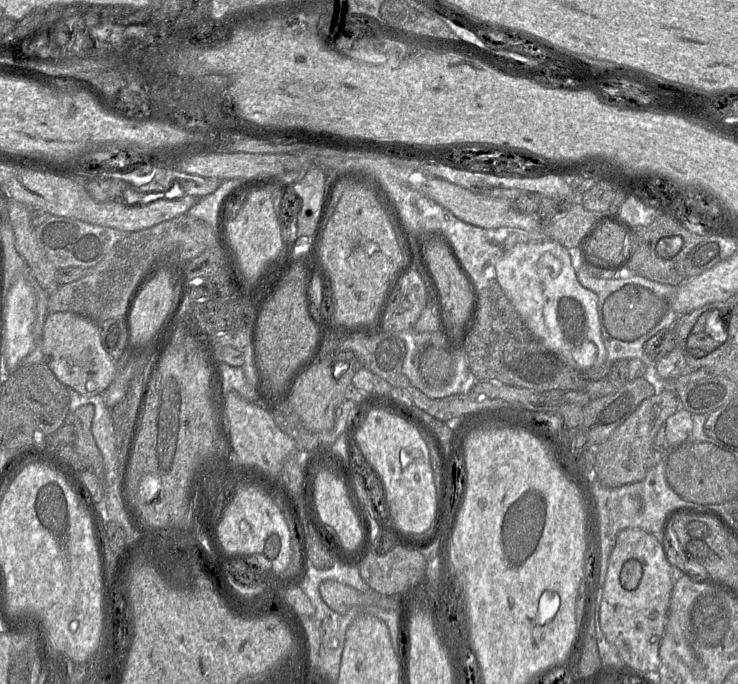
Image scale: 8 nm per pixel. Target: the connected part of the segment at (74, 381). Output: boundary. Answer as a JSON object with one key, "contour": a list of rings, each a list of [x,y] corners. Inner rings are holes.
{"contour":[[[74,312],[48,313],[41,338],[45,363],[56,378],[85,397],[104,393],[116,374],[116,363],[104,349],[98,324]]]}

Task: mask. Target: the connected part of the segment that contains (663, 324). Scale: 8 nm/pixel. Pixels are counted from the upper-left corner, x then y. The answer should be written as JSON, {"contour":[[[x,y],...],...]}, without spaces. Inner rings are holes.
{"contour":[[[579,264],[577,265],[577,279],[582,286],[598,296],[598,319],[608,362],[637,358],[646,364],[649,371],[654,371],[656,361],[645,352],[645,343],[658,332],[672,329],[679,317],[685,315],[677,314],[671,309],[671,298],[676,292],[677,286],[655,282],[635,273],[618,275],[612,271],[583,267]]]}

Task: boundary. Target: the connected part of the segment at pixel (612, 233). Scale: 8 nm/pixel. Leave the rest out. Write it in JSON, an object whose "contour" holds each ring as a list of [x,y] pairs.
{"contour":[[[603,220],[585,244],[585,250],[594,261],[618,265],[628,253],[629,238],[624,229],[611,221]]]}

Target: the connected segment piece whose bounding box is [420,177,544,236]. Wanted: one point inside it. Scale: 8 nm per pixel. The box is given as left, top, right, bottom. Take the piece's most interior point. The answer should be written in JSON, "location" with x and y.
{"location":[490,213]}

